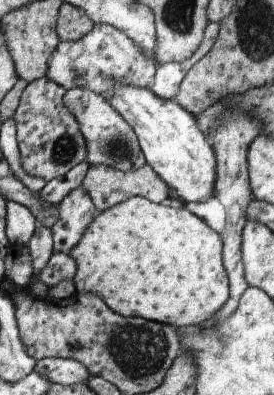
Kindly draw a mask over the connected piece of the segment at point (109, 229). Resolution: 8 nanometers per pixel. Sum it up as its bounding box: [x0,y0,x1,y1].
[69,196,229,328]

